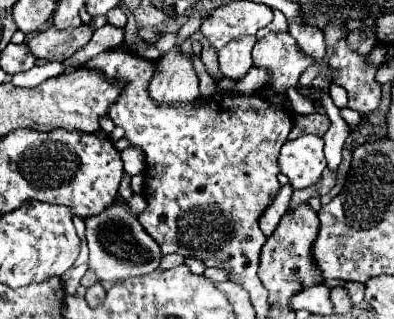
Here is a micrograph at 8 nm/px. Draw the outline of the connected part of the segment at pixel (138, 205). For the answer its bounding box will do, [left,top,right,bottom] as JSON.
[125,193,147,215]

